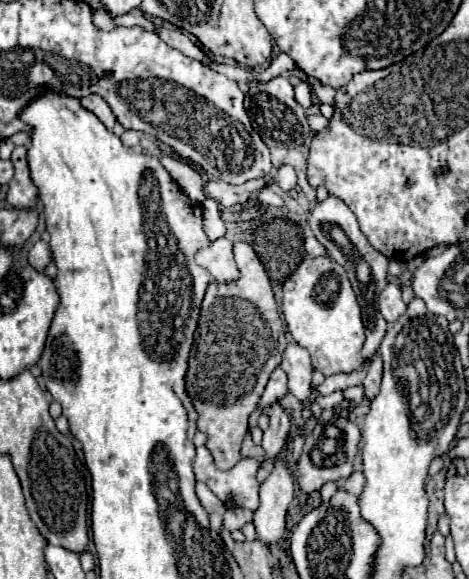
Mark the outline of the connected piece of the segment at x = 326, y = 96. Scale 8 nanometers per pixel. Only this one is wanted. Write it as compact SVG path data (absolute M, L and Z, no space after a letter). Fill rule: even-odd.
M308 77L308 83L310 83L310 87L314 89L314 93L316 93L316 97L322 101L322 103L334 103L334 95L336 95L336 91L330 87L330 85L322 85L318 79L312 79L312 77Z

